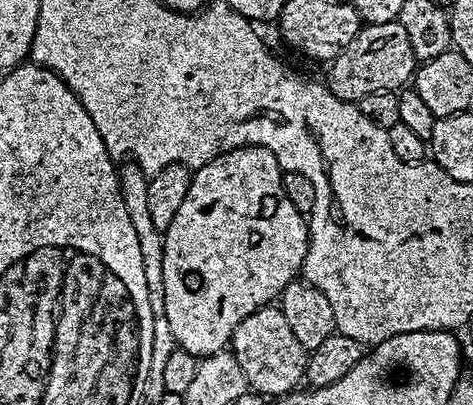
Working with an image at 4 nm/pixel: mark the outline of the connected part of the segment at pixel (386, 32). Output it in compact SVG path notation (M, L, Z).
M397 22L360 27L353 39L330 61L325 87L337 98L357 102L369 94L392 92L412 83L417 61L407 45L407 35Z

